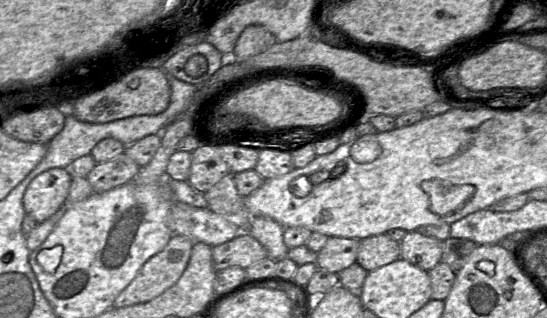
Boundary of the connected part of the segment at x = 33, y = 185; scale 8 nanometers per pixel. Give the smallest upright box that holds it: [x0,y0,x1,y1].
[23,168,71,223]

